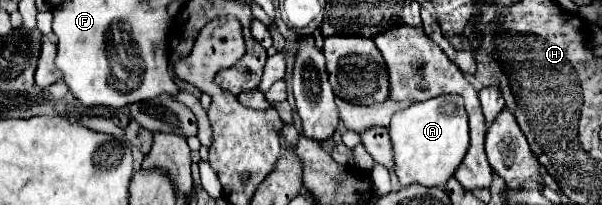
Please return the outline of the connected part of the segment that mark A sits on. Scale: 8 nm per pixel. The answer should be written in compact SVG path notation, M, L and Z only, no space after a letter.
M440 95L394 113L388 133L394 153L394 173L402 187L412 183L424 187L444 187L462 163L470 143L464 101L458 95Z

